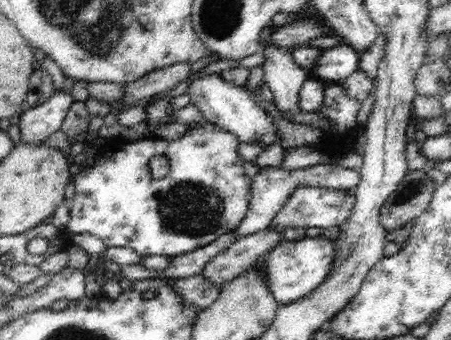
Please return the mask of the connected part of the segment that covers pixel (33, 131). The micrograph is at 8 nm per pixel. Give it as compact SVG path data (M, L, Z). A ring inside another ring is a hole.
M70 90L55 91L43 104L19 113L20 142L31 146L42 144L53 132L60 130L63 118L73 100Z

